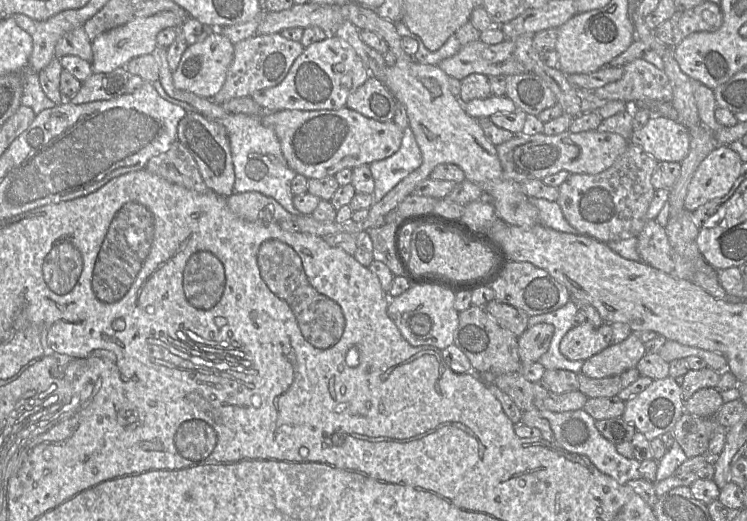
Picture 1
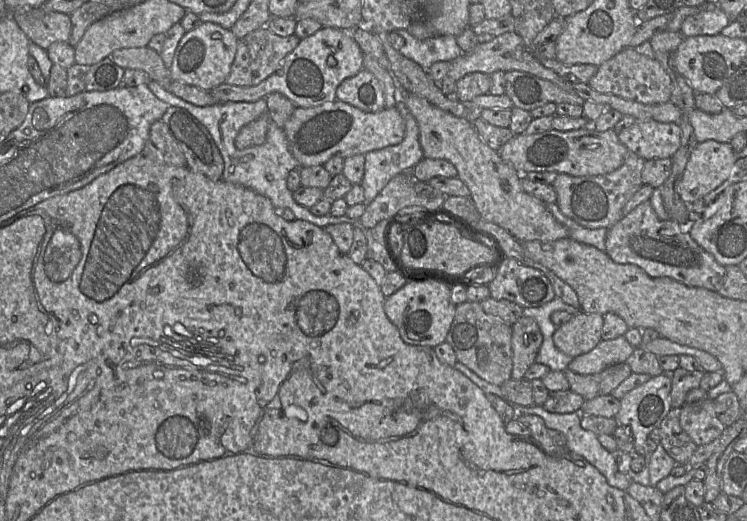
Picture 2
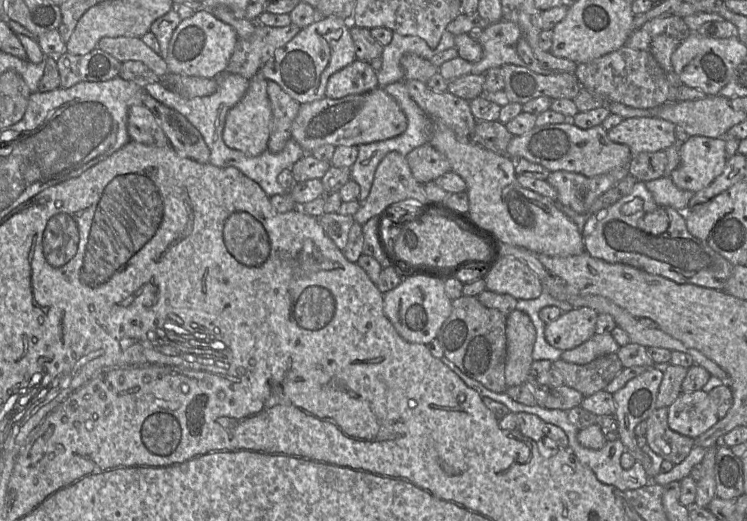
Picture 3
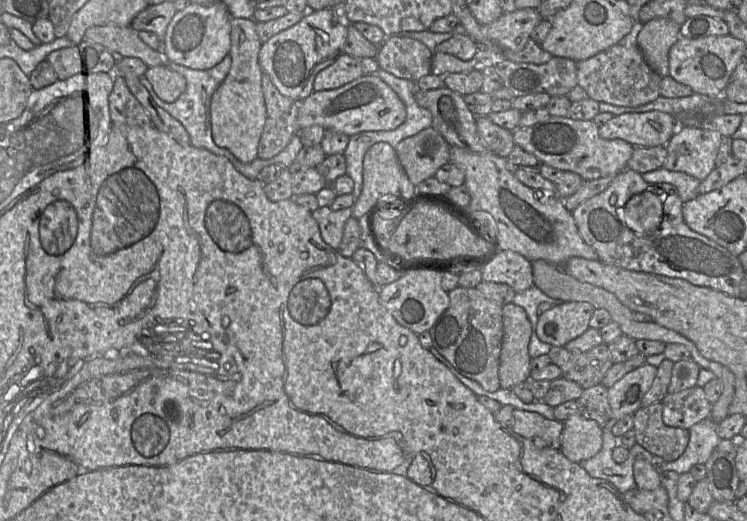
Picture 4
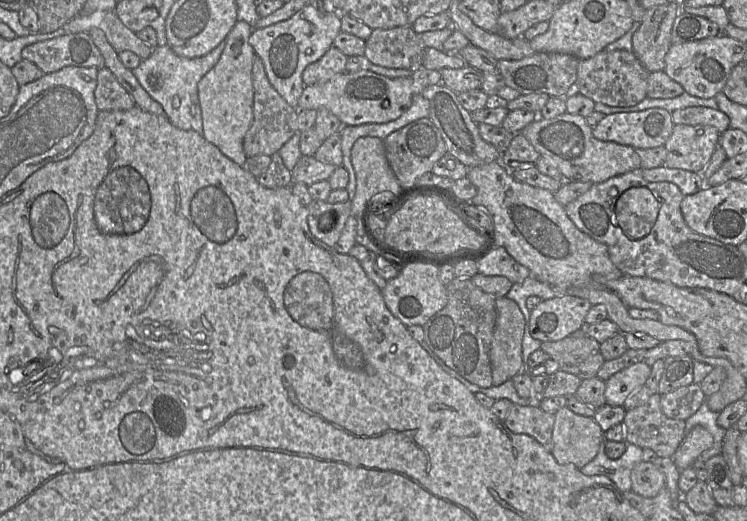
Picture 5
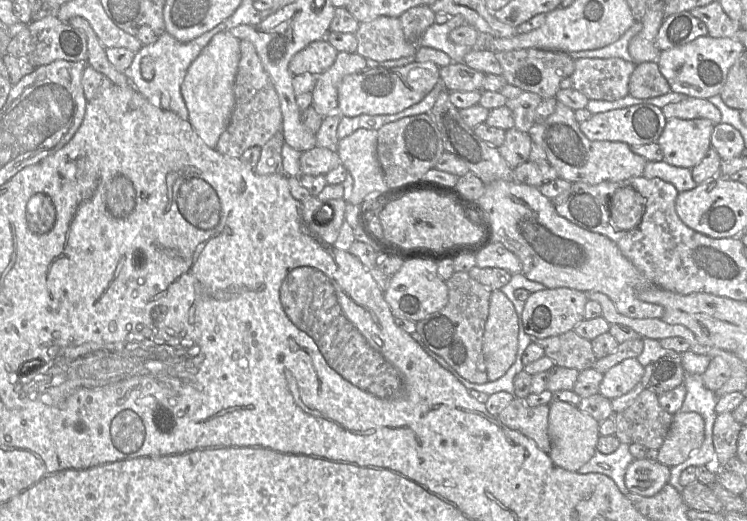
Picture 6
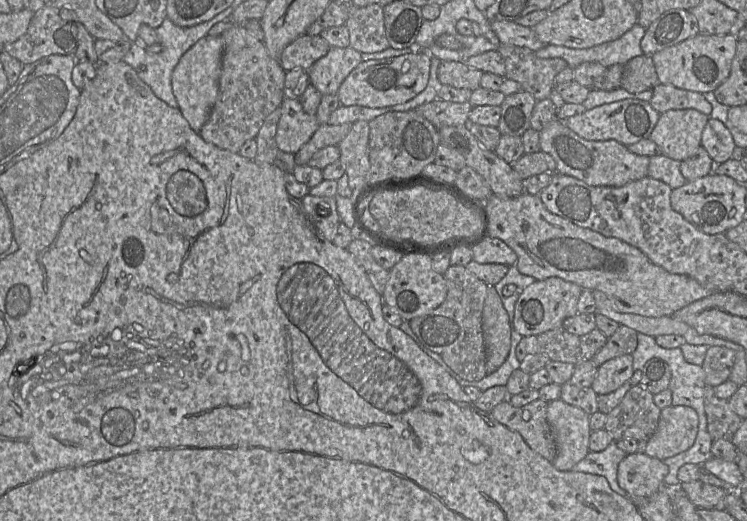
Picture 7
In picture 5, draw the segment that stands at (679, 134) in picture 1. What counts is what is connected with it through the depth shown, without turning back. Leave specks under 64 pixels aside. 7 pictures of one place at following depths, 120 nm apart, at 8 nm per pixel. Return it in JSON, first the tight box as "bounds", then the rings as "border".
{"bounds":[592,108,673,149],"border":[[[649,108],[605,115],[592,128],[592,133],[601,141],[647,149],[664,146],[673,127],[671,112],[663,108]]]}

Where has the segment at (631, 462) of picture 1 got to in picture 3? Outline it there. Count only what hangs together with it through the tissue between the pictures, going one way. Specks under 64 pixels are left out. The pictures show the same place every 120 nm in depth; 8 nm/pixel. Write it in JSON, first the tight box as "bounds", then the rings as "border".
{"bounds":[522,405,650,492],"border":[[[525,405],[525,411],[522,412],[534,414],[541,418],[543,421],[560,427],[568,437],[568,449],[573,452],[573,454],[579,459],[579,461],[587,465],[595,473],[597,479],[600,482],[615,486],[623,492],[641,488],[650,482],[650,479],[647,476],[647,473],[640,461],[636,460],[635,464],[629,469],[624,469],[621,467],[620,458],[621,455],[626,451],[626,448],[619,439],[615,441],[607,441],[605,445],[599,450],[587,449],[579,444],[577,440],[577,432],[579,430],[569,422],[566,411],[558,409],[551,410],[545,408],[544,406],[538,405]]]}

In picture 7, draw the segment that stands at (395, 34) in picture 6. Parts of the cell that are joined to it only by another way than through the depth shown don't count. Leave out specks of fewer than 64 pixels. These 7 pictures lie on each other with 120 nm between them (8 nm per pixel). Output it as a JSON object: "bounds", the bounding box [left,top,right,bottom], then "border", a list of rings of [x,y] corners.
{"bounds":[344,5,390,54],"border":[[[349,5],[344,26],[349,32],[349,47],[360,54],[381,52],[390,47],[385,34],[383,6]]]}

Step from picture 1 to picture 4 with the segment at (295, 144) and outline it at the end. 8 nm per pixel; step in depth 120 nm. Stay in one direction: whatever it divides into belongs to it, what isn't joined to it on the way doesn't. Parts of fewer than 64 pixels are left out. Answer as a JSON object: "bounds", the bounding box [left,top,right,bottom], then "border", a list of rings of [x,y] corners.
{"bounds":[298,76,406,136],"border":[[[378,76],[362,77],[333,90],[314,91],[299,103],[298,126],[319,125],[325,130],[353,136],[367,131],[389,131],[406,120],[406,108],[399,96]]]}

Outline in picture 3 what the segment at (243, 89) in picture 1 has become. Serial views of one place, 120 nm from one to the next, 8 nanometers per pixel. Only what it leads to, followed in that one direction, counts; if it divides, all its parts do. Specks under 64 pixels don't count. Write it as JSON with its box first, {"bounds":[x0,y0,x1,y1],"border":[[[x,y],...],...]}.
{"bounds":[227,23,300,80],"border":[[[293,23],[284,27],[256,24],[251,36],[238,39],[227,66],[227,72],[248,80],[260,73],[275,51],[293,39],[300,28]]]}

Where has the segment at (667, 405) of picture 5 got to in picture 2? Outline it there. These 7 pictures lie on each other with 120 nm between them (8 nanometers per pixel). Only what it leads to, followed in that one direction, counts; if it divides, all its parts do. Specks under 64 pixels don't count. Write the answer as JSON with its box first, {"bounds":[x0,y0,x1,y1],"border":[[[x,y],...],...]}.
{"bounds":[679,398,726,446],"border":[[[709,398],[684,404],[679,411],[679,422],[697,446],[708,444],[720,437],[726,428],[717,418],[714,403]]]}

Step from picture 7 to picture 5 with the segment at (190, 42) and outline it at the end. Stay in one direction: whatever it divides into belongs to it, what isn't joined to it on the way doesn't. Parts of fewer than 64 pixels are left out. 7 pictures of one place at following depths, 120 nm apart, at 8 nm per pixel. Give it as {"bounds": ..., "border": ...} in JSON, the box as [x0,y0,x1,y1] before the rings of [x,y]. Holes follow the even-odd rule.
{"bounds":[132,41,225,135],"border":[[[225,41],[205,56],[186,58],[177,55],[167,44],[157,46],[147,59],[142,60],[139,66],[132,70],[132,73],[149,96],[162,106],[173,125],[179,129],[192,130],[202,135],[203,120],[198,83],[219,61],[224,47]],[[151,76],[159,79],[156,85],[151,84]]]}

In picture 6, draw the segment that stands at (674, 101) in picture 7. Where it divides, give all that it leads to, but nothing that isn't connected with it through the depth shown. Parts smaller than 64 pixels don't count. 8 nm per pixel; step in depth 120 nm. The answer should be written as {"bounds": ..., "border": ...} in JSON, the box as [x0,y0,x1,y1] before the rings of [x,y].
{"bounds":[662,97,721,125],"border":[[[687,97],[680,102],[665,105],[662,108],[662,112],[666,119],[690,120],[705,118],[711,120],[714,125],[721,123],[720,110],[708,99]]]}

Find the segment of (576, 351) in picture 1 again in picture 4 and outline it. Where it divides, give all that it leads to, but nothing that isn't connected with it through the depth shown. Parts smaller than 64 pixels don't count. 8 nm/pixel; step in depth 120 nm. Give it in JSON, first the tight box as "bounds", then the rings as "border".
{"bounds":[536,302,595,346],"border":[[[563,302],[541,313],[536,334],[552,346],[565,346],[588,328],[595,308],[587,302]]]}

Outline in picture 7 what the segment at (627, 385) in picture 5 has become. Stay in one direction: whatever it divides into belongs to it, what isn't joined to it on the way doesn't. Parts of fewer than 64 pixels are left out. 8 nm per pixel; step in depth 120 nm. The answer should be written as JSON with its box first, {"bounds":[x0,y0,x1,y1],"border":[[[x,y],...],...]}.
{"bounds":[591,354,633,395],"border":[[[631,354],[612,358],[598,367],[591,388],[597,395],[609,394],[622,386],[633,373]]]}

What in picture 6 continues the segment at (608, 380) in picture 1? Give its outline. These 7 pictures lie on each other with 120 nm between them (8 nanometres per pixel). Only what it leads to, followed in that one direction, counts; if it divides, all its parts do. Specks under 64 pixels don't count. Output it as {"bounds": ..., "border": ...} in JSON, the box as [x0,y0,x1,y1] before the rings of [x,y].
{"bounds":[533,330,597,371],"border":[[[570,330],[560,335],[533,339],[555,365],[582,371],[594,366],[597,358],[590,340]]]}

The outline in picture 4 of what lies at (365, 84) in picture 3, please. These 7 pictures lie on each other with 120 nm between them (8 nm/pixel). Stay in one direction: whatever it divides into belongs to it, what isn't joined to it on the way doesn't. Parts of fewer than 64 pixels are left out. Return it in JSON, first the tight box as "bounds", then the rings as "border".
{"bounds":[313,54,364,91],"border":[[[341,54],[330,66],[321,70],[313,83],[314,91],[333,90],[364,75],[361,58]]]}

